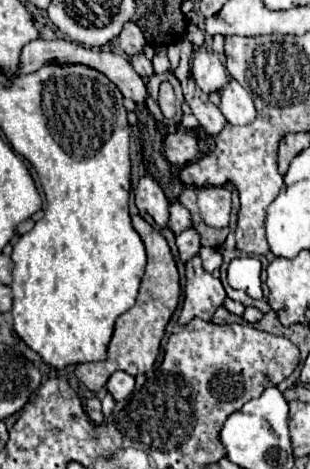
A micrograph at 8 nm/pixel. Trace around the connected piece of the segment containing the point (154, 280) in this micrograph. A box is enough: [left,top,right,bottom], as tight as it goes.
[74,215,180,393]

